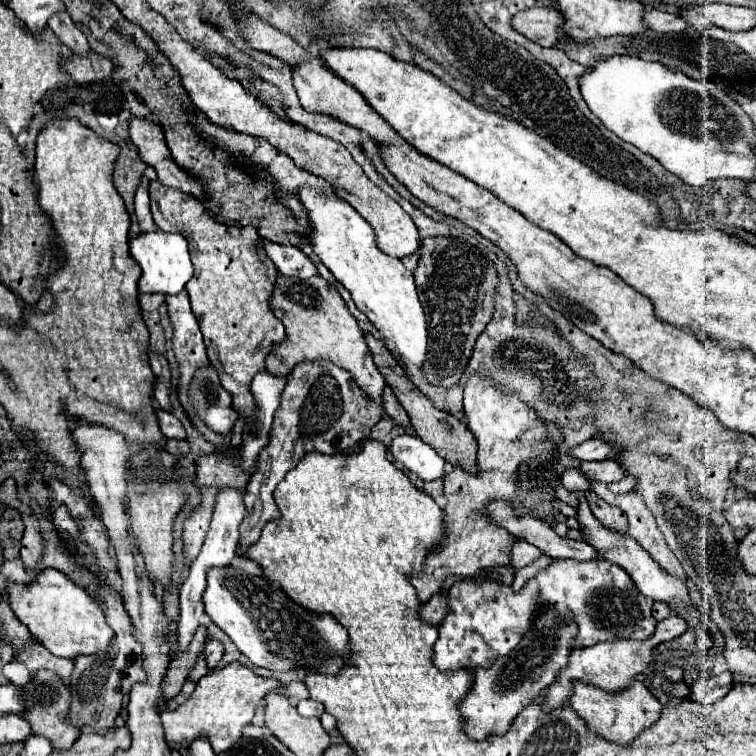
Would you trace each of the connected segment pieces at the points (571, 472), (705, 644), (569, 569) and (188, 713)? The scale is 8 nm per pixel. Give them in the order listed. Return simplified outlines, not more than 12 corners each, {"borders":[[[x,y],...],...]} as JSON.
{"borders":[[[566,468],[562,484],[566,490],[586,490],[590,484],[576,468]],[[696,628],[698,650],[706,654],[713,645],[712,636],[704,628]],[[602,558],[554,560],[518,592],[460,580],[432,654],[490,668],[542,606],[574,648],[646,640],[654,602]],[[232,662],[198,680],[166,742],[228,750],[278,680]]]}

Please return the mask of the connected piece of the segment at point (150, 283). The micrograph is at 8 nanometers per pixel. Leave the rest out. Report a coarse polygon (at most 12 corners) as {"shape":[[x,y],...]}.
{"shape":[[164,230],[130,240],[142,292],[178,294],[192,268],[184,236]]}

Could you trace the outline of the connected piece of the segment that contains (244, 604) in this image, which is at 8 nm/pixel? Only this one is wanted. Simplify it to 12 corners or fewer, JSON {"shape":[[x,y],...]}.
{"shape":[[210,568],[204,610],[256,666],[336,674],[332,616],[240,568]]}

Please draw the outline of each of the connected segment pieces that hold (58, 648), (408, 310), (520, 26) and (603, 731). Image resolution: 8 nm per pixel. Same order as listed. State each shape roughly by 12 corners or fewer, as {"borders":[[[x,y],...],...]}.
{"borders":[[[54,568],[6,592],[54,656],[106,650],[114,630]],[[310,186],[314,254],[402,362],[420,368],[426,316],[412,272],[378,250],[348,202]],[[532,6],[512,16],[510,26],[540,46],[562,36],[554,8]],[[576,682],[590,732],[628,746],[662,714],[642,682],[624,694]]]}

